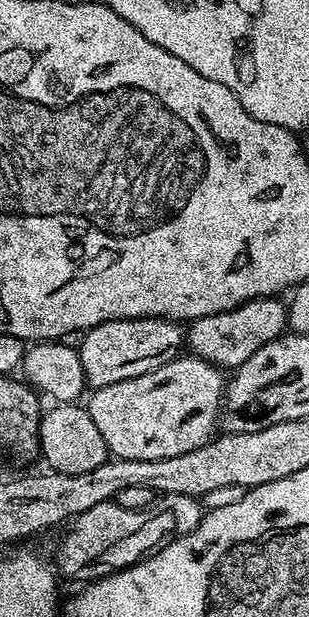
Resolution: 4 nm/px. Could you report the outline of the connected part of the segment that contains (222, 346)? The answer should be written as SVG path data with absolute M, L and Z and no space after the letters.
M278 297L250 299L231 311L212 313L208 317L200 317L189 324L184 339L189 350L198 358L214 364L219 369L236 369L256 353L268 341L279 339L287 330L286 303Z

